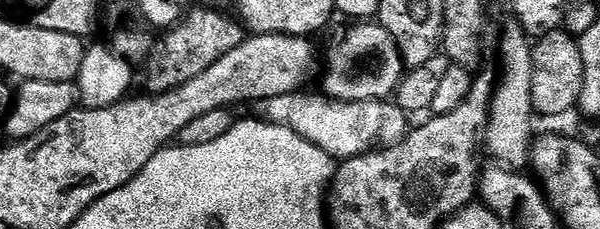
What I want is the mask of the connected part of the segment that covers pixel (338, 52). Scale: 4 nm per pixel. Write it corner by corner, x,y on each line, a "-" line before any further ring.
379,23
356,24
353,28
345,30
341,36
332,40
332,45
322,52
322,68
324,64
324,88
323,95
329,100
341,100
342,102
366,102
367,100
388,100
396,91
406,71
404,60
400,57
396,43
385,28

